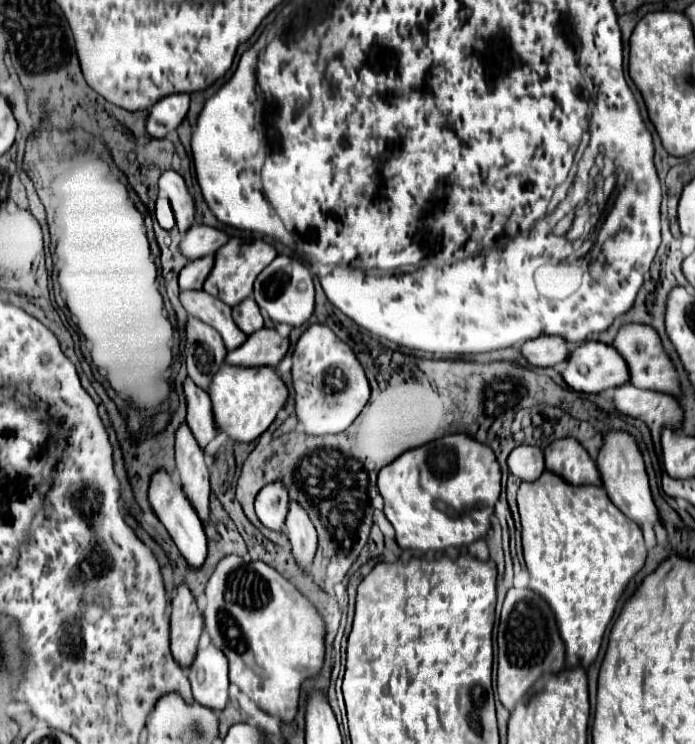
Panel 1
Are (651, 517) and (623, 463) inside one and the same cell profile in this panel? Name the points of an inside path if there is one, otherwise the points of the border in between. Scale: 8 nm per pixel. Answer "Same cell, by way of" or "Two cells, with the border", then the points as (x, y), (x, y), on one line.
Same cell, by way of (634, 497)

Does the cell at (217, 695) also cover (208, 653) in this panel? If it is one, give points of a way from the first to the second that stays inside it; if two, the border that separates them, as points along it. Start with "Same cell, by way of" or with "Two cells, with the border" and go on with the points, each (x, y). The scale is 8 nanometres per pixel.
Same cell, by way of (209, 675)

